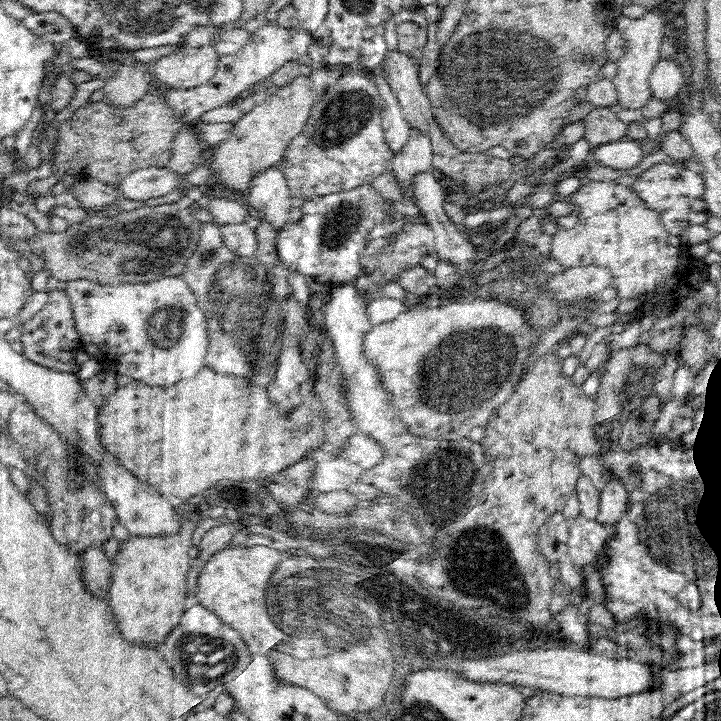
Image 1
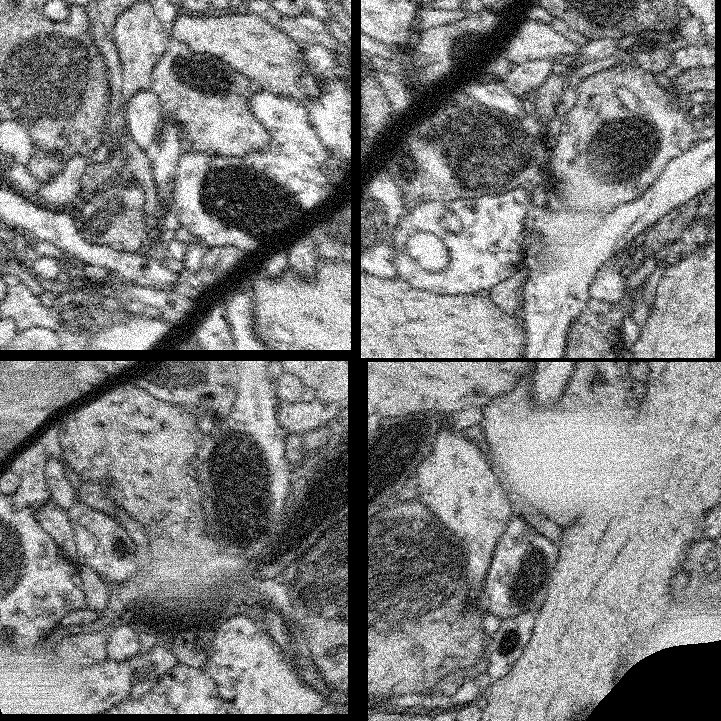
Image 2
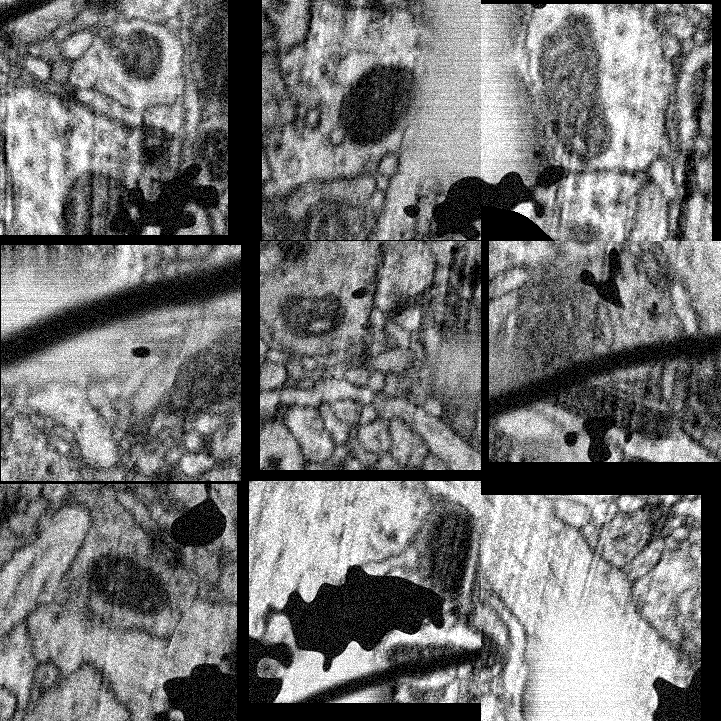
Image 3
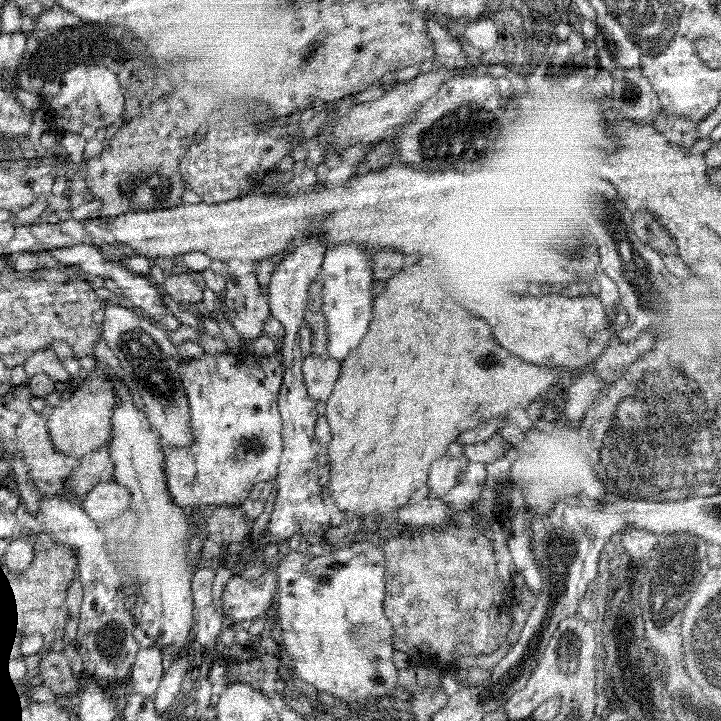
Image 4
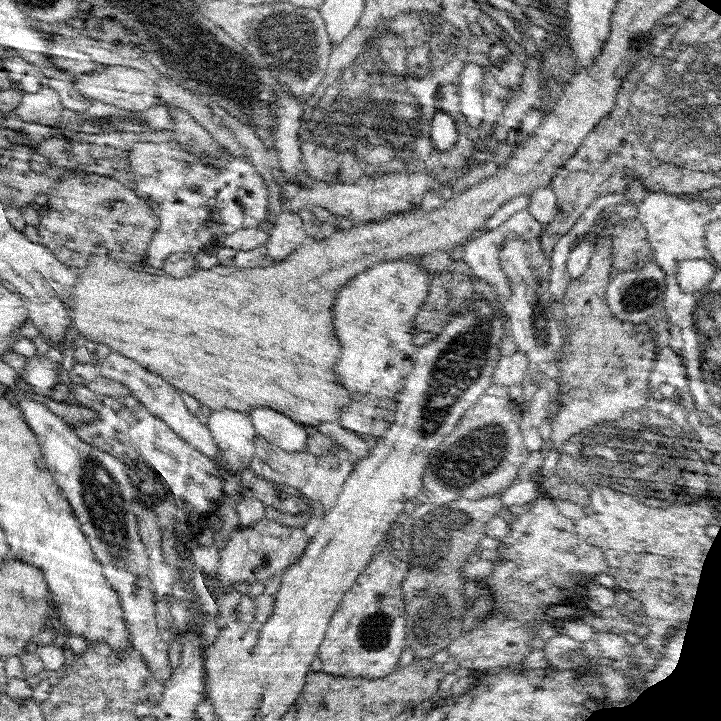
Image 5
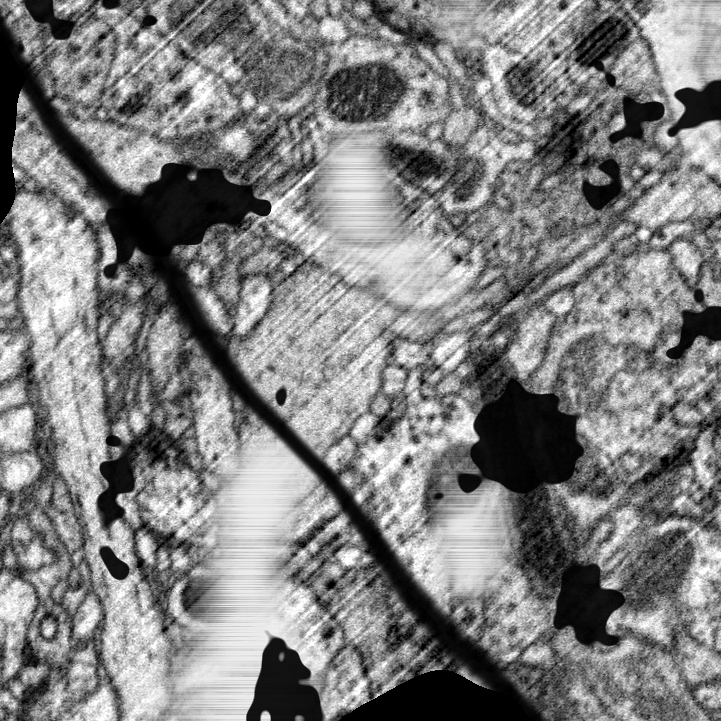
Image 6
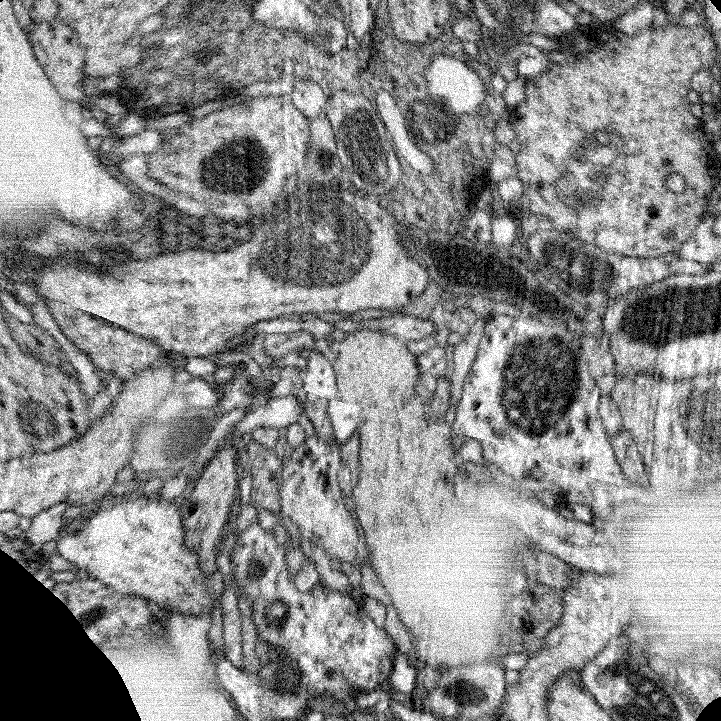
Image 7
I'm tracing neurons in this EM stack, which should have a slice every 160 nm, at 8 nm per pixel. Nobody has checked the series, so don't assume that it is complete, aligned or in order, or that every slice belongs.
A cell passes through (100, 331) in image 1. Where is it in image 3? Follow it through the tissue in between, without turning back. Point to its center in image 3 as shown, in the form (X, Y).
(10, 663)

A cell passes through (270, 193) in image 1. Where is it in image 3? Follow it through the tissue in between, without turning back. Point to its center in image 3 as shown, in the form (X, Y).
(304, 423)

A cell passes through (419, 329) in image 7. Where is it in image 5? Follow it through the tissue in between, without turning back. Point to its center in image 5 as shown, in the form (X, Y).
(288, 235)

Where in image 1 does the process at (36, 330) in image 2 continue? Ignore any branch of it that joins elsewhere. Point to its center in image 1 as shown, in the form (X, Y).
(572, 285)

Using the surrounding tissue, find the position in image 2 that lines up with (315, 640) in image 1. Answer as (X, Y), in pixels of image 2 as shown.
(389, 601)

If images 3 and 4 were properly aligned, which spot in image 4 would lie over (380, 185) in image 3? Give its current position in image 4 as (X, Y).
(258, 507)

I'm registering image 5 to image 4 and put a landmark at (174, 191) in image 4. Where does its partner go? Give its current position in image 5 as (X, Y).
(322, 663)

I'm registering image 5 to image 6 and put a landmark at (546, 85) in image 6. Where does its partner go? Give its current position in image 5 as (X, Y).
(569, 325)

